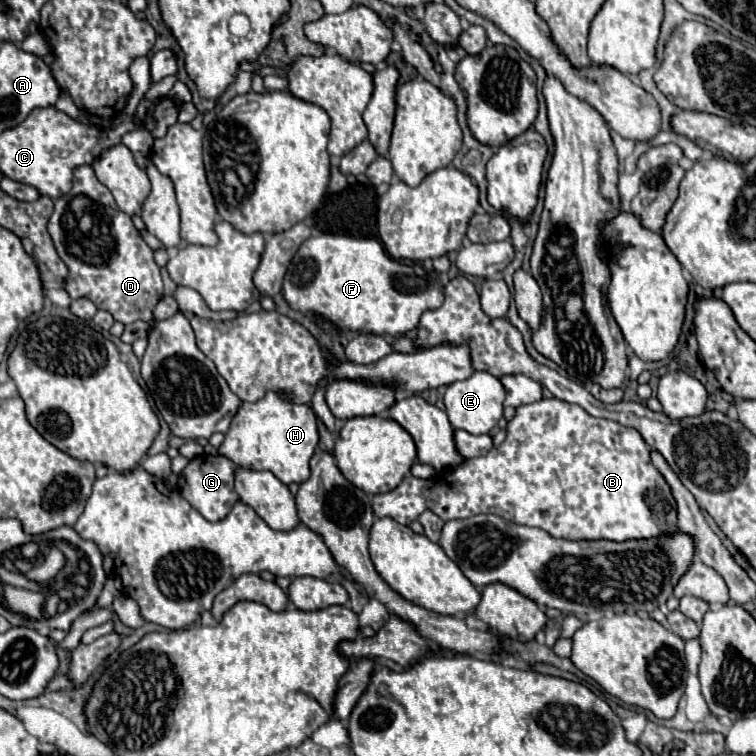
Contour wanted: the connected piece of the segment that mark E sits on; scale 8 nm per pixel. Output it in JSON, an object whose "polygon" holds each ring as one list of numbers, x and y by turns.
{"polygon":[[476,372,474,376,454,382,446,388,444,404,446,414,450,418,450,424,454,430,466,430,470,434,488,434,492,428,498,426,502,414,504,414,504,388,496,376,490,376,488,372]]}

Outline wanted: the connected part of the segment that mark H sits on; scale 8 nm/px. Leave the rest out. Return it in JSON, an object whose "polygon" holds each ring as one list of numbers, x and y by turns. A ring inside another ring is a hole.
{"polygon":[[266,392,264,398,256,402,242,402,230,424,226,440,218,450,234,464,270,470,284,484,300,484,310,476,308,460,318,446,318,418,308,404,288,402,282,394,286,392]]}

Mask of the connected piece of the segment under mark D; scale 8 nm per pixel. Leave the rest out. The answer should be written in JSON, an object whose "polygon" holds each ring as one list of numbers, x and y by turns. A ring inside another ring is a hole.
{"polygon":[[78,166,72,190,54,200,48,232,70,270,66,280,70,298,90,298,100,310,110,312,122,324,136,320,152,322,154,304,164,296,162,274,154,262,154,252,132,224,132,218,114,204,110,190,98,182,92,166],[78,196,84,196,88,204,80,202,76,206,74,200]]}

